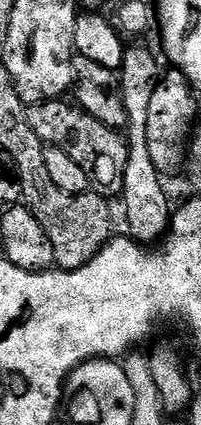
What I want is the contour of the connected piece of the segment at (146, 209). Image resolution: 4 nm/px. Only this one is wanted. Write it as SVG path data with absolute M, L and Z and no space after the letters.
M143 45L127 47L124 51L123 66L119 73L119 90L127 112L127 128L125 130L130 147L129 164L126 167L121 202L125 207L127 221L126 232L132 240L147 247L160 242L170 230L173 216L172 206L163 191L162 174L153 166L148 145L149 106L153 103L153 91L157 91L161 68L159 61Z

